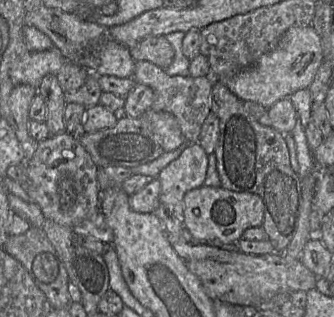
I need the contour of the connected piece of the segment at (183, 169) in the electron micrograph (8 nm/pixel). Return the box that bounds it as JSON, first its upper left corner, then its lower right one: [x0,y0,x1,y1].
[158,143,208,224]

